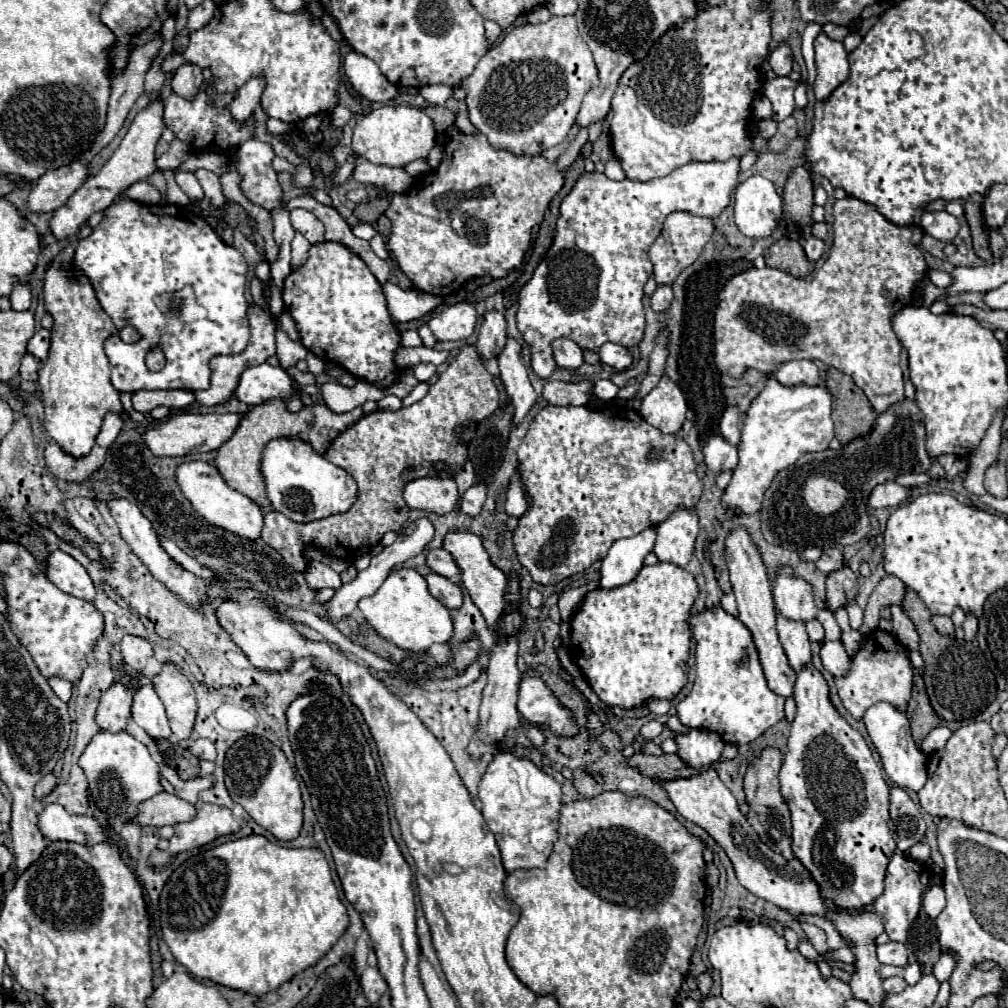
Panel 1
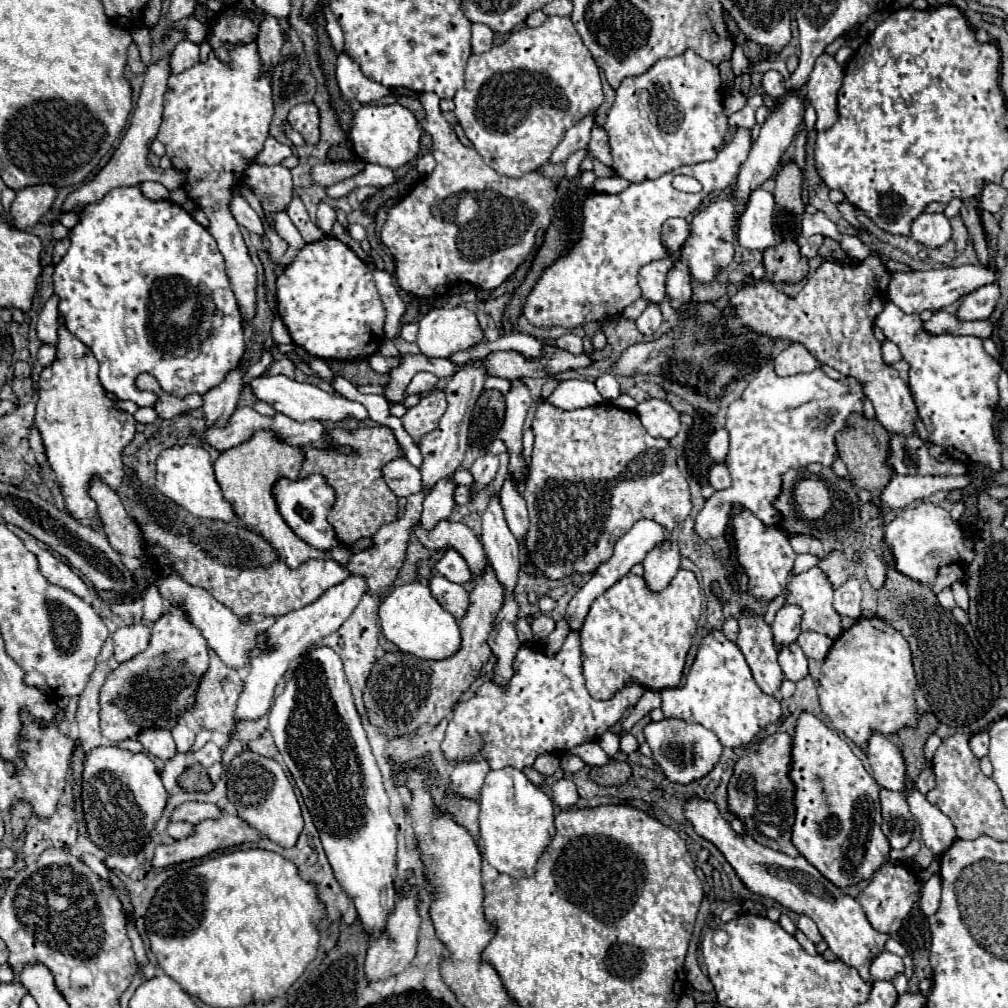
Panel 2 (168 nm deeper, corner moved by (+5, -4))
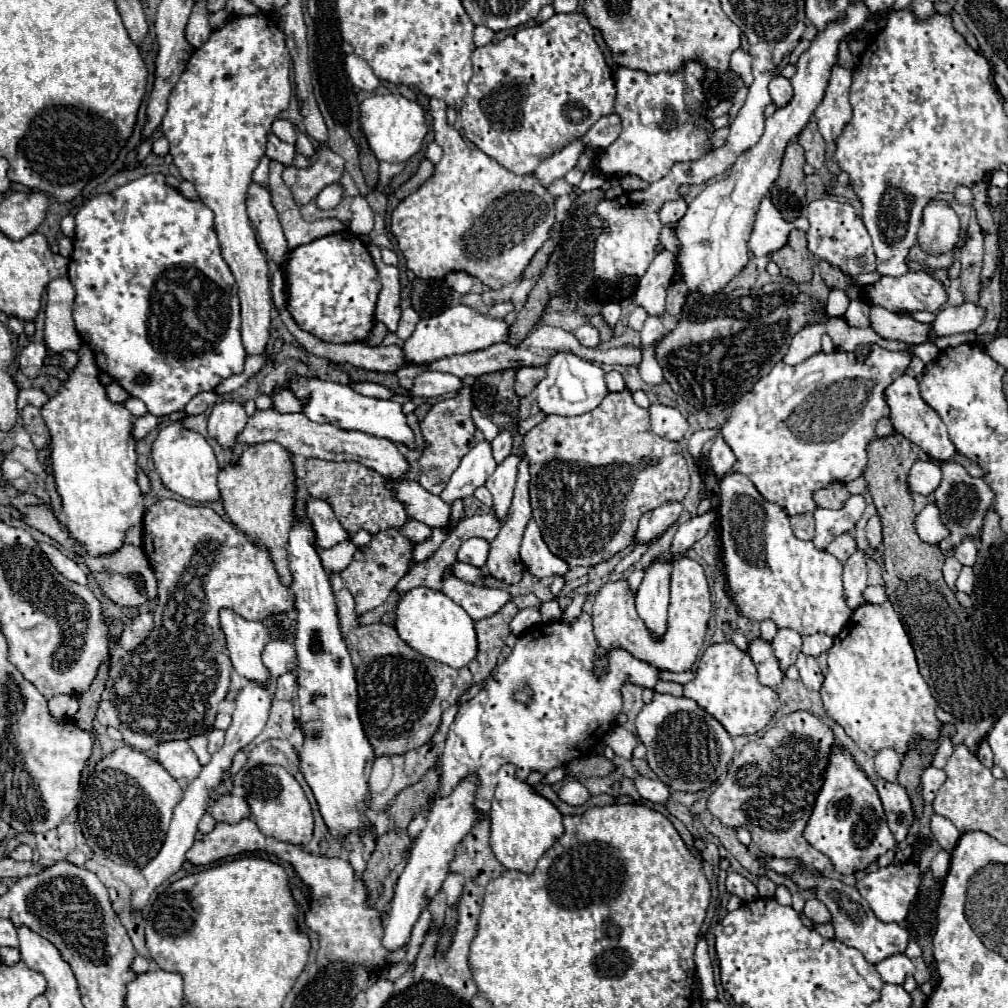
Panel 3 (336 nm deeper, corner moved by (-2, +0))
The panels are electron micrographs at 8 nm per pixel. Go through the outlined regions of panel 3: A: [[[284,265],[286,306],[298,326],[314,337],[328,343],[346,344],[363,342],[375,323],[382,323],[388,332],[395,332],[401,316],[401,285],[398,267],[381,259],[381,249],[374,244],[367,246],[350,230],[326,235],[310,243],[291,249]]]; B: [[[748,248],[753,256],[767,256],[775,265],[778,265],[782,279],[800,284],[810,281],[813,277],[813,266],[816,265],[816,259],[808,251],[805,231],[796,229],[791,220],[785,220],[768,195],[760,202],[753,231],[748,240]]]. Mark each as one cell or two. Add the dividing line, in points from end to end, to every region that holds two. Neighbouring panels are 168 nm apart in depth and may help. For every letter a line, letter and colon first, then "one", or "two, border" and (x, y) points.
A: two, border (367, 246), (381, 284), (373, 311), (373, 319), (376, 322)
B: two, border (794, 227), (788, 233), (786, 242), (778, 250), (767, 256)

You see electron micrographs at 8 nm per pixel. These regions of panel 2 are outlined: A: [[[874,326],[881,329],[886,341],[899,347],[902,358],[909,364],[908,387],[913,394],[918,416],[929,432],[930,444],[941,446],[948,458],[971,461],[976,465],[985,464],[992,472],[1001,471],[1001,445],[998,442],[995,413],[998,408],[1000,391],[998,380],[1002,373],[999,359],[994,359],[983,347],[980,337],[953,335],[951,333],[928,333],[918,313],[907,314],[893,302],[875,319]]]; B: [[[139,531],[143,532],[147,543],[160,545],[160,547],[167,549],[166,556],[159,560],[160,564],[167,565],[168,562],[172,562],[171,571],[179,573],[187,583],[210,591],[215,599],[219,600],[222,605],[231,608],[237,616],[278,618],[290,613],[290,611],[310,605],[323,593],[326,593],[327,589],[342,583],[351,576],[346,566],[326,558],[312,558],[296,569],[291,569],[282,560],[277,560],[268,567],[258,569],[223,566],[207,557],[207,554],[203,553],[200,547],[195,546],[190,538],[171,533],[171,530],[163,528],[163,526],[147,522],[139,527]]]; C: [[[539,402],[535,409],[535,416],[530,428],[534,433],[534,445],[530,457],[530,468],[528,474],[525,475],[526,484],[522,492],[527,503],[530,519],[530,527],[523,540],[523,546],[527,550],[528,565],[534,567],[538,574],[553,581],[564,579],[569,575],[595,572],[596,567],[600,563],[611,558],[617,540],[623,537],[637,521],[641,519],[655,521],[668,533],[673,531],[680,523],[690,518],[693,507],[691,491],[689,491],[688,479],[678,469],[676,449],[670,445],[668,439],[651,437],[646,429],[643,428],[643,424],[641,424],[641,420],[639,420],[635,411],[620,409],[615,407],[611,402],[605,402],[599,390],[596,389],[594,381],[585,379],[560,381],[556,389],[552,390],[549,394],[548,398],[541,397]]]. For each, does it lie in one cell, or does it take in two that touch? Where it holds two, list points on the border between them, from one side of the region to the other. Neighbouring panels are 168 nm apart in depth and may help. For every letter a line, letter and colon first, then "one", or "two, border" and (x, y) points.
A: one
B: one
C: two, border (604, 402), (572, 410), (557, 407), (551, 403), (540, 403)

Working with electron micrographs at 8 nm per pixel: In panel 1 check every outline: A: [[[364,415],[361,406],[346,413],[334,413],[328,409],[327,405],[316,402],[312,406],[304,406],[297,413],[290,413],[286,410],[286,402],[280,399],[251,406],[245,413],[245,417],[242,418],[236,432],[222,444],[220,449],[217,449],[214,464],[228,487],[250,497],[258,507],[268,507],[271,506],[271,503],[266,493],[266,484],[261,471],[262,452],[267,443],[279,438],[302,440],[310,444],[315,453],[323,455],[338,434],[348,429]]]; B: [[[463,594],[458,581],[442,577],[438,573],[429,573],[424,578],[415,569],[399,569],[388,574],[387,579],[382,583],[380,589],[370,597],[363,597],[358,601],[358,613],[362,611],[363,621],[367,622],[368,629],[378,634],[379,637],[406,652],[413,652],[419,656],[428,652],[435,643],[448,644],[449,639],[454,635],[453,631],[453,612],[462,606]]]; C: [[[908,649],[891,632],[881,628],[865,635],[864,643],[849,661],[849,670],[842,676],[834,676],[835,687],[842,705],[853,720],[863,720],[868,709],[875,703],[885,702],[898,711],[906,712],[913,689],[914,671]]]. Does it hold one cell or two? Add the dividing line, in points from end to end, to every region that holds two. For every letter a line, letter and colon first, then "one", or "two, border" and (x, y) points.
A: one
B: two, border (426, 578), (429, 592), (453, 611)
C: one

